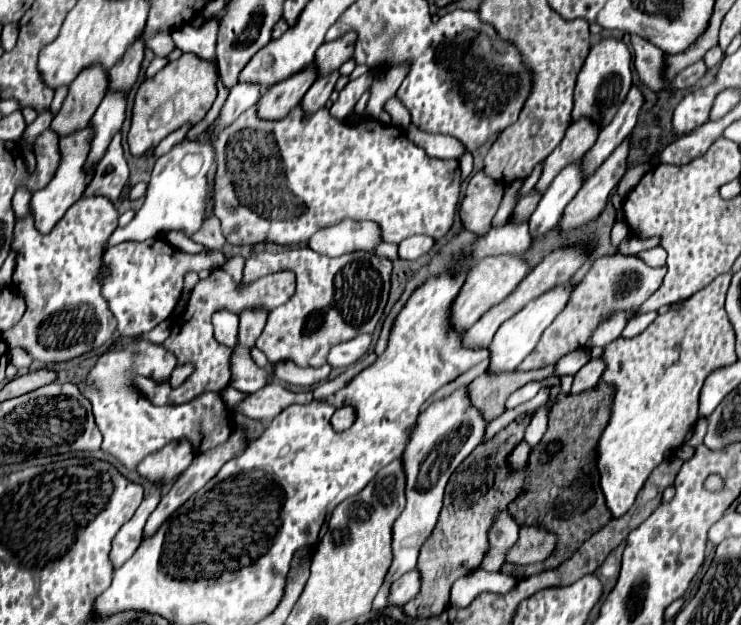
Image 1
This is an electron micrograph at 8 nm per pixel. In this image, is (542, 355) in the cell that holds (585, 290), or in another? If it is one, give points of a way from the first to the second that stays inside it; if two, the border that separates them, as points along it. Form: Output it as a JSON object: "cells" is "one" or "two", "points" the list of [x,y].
{"cells":"one","points":[[561,322]]}

